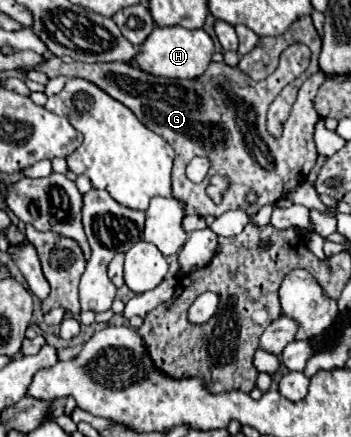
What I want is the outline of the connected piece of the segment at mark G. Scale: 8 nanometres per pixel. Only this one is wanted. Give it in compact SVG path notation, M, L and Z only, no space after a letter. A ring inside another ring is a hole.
M302 43L290 45L282 57L278 69L264 81L252 81L238 67L228 67L226 63L210 63L206 73L194 81L178 81L166 77L148 75L128 63L70 63L64 65L58 57L50 57L46 63L38 65L36 71L46 73L50 79L56 75L82 77L96 83L110 97L124 103L150 131L164 137L176 151L174 169L172 169L172 193L178 201L184 201L184 211L188 215L214 215L228 209L242 207L250 215L256 213L262 205L274 203L280 197L286 197L296 185L304 183L310 169L316 163L316 147L312 141L314 123L320 119L316 115L314 99L316 91L324 83L326 75L318 71L310 75L298 91L298 99L286 121L286 129L280 137L274 137L266 129L266 111L274 97L292 83L298 75L306 71L310 63L310 49ZM192 155L208 155L212 159L210 175L194 185L184 177L184 167ZM212 175L224 175L230 183L230 189L224 191L222 203L214 205L208 197L206 187ZM256 191L256 201L248 203L246 193Z

